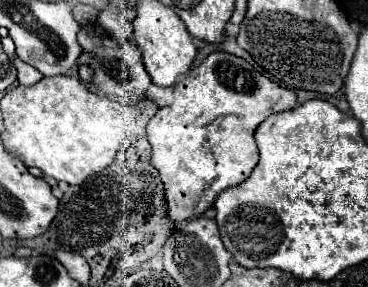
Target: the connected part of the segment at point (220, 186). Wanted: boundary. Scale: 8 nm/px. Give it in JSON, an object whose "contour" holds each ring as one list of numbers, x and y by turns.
{"contour":[[213,51,189,75,175,85,175,101,167,107,161,107,147,125,147,139,153,147,151,163,161,173,165,185,165,199,169,203,169,217,175,221,185,221,199,217,209,209,215,197,233,185,245,181,259,161,259,151,255,143,255,129,273,113,289,111,295,107,297,95,277,83,269,81,261,73,255,73,243,59,225,53]]}

